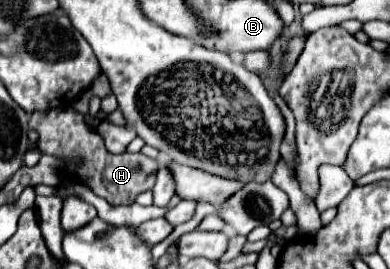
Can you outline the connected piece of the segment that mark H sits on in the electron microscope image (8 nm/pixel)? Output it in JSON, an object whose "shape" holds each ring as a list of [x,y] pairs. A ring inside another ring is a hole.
{"shape":[[[49,109],[49,111],[35,111],[29,117],[29,127],[39,133],[37,147],[55,157],[83,157],[83,165],[69,165],[67,173],[73,177],[79,177],[77,181],[87,183],[91,191],[103,199],[107,199],[111,205],[131,205],[135,201],[135,195],[147,189],[153,189],[155,177],[157,177],[157,161],[145,157],[143,153],[121,153],[113,155],[107,153],[103,139],[85,125],[83,115],[75,109]]]}

